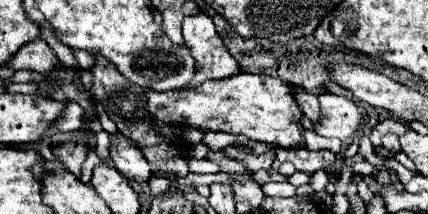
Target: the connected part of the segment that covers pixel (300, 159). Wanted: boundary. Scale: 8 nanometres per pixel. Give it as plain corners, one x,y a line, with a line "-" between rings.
276,149
278,161
290,161
298,171
320,171
328,165
324,159
324,151
310,151
310,149

